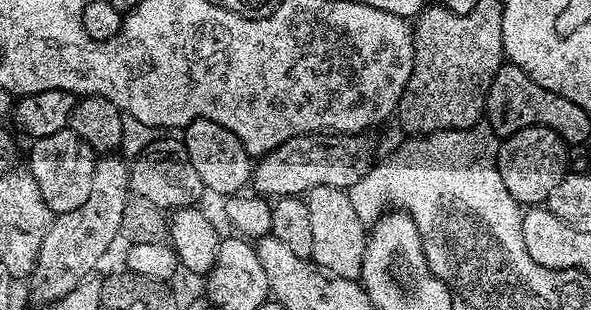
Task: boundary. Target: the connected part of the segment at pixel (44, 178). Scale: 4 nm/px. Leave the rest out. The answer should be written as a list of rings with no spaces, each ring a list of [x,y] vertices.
[[[72,129],[54,132],[54,136],[42,136],[31,143],[27,169],[34,176],[38,188],[53,215],[74,212],[90,197],[90,183],[94,177],[94,164],[98,154],[86,140],[78,137]]]

